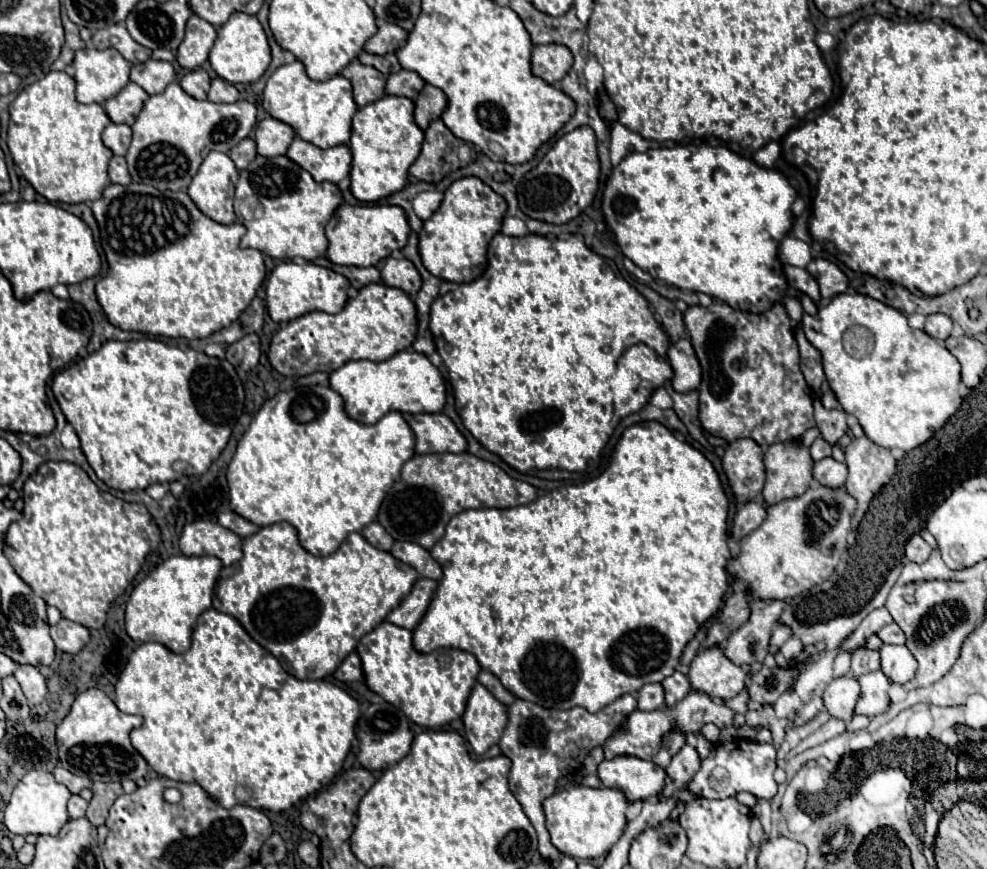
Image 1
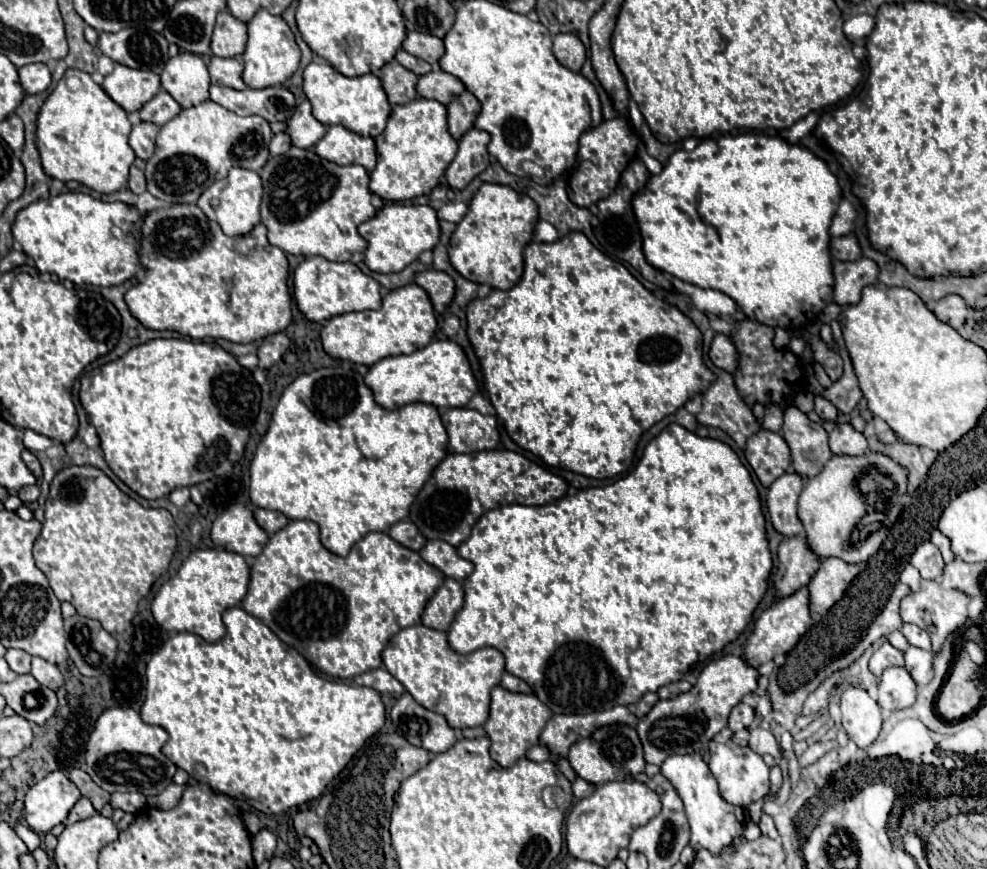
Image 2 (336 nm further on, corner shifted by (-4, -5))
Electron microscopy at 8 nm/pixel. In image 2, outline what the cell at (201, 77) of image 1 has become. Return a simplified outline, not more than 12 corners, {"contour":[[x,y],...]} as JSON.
{"contour":[[211,86],[213,102],[239,116],[287,122],[295,96],[285,86],[263,90]]}

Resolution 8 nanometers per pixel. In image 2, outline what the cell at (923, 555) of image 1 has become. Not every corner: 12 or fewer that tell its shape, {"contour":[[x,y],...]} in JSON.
{"contour":[[923,542],[911,556],[921,578],[935,580],[945,562],[931,542]]}

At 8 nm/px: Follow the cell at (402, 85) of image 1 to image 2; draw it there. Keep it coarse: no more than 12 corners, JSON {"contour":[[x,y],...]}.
{"contour":[[437,68],[419,78],[423,98],[449,104],[465,84]]}

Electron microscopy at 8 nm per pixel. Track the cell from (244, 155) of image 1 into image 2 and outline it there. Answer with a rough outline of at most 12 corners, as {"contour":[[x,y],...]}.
{"contour":[[287,132],[273,136],[269,144],[271,156],[281,156],[293,144]]}

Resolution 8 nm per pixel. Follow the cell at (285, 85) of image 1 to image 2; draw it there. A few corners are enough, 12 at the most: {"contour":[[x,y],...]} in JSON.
{"contour":[[311,62],[313,116],[377,138],[391,116],[375,74],[347,78]]}

